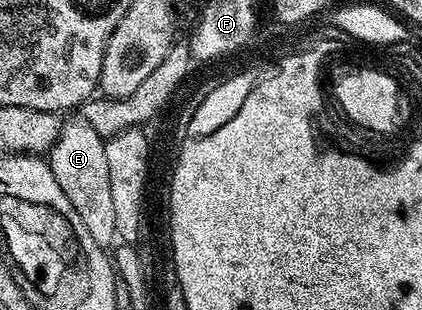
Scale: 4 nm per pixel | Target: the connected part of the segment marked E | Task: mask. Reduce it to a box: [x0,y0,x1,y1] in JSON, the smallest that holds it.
[46,121,117,248]

